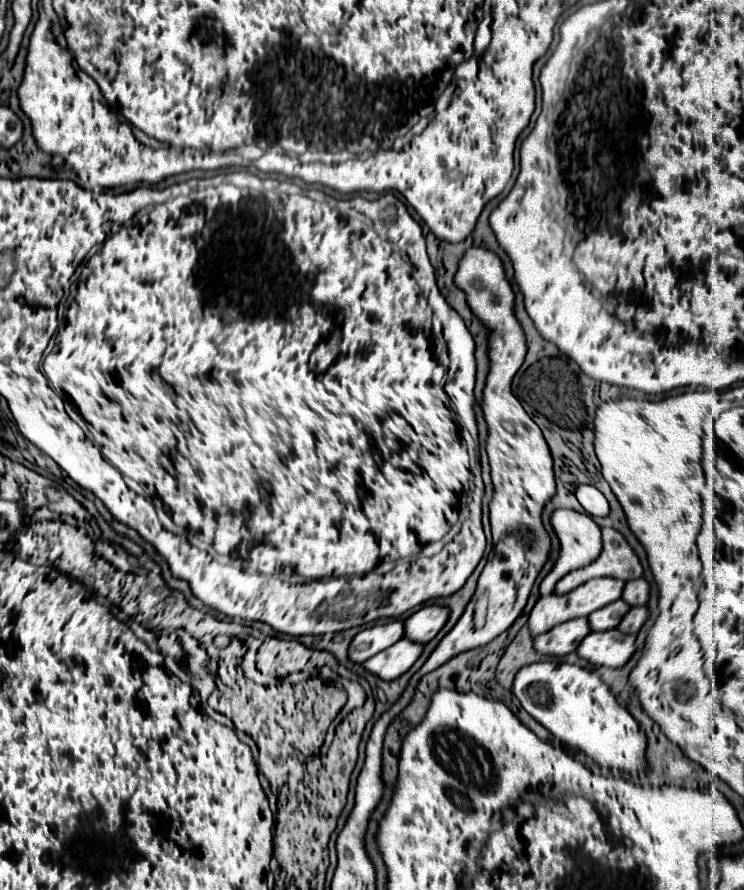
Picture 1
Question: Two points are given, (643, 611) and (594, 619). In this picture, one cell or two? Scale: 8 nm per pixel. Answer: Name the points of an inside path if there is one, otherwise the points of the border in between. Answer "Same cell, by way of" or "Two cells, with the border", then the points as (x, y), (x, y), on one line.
Two cells, with the border (617, 628), (617, 626), (619, 626), (619, 624), (621, 623), (623, 616), (627, 614), (627, 612), (632, 607)

